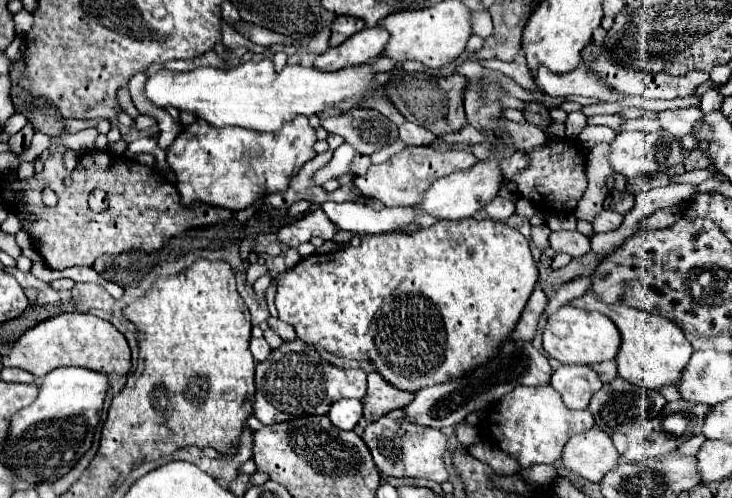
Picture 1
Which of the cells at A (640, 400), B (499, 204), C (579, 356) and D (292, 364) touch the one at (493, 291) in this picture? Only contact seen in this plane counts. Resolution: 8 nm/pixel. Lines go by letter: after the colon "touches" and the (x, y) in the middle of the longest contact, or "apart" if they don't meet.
A: apart
B: touches (497, 220)
C: apart
D: touches (307, 343)

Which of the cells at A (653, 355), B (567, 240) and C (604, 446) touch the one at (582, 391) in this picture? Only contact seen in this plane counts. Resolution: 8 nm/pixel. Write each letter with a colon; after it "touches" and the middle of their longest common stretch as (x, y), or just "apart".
A: apart
B: apart
C: apart

